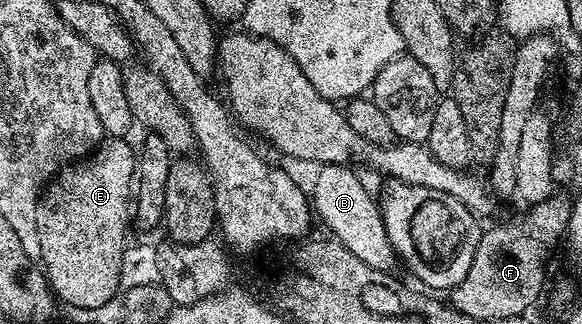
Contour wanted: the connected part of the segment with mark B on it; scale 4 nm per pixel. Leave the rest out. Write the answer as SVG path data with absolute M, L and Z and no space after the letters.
M324 163L315 170L318 172L314 175L313 210L317 218L319 215L330 226L329 234L349 251L356 253L360 261L389 272L393 263L396 263L396 256L384 229L382 212L375 196L370 195L361 184L359 172L352 168L344 163Z

